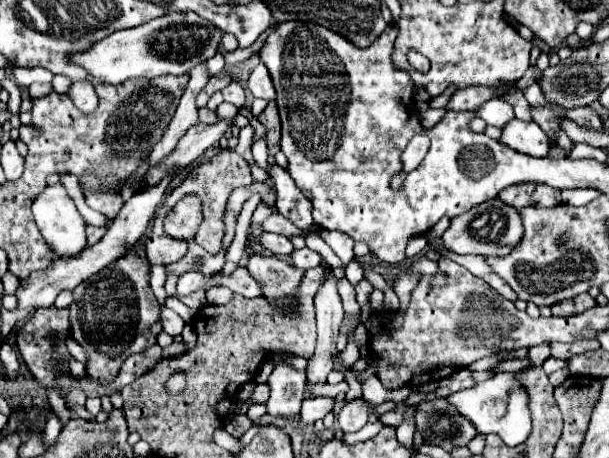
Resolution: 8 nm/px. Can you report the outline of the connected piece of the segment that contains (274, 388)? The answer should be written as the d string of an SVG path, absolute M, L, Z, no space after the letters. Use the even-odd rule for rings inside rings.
M277 362L267 382L271 388L271 396L265 404L267 414L289 420L295 418L301 412L305 382L305 370L297 370L285 362Z

